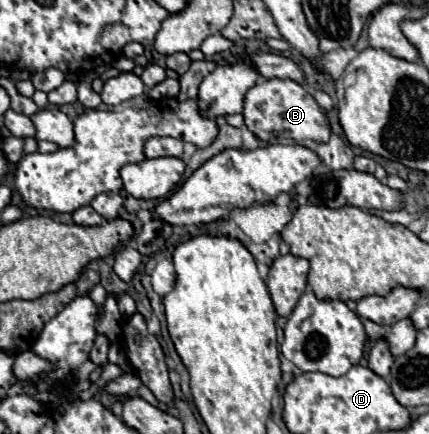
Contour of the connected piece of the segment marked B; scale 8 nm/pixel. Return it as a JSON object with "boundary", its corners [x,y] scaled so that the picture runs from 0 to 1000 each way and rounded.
{"boundary":[[[676,182],[601,187],[597,200],[573,214],[564,265],[573,293],[620,329],[643,329],[648,316],[685,320],[690,329],[699,329],[704,320],[751,329],[769,311],[769,293],[760,288],[760,260],[699,191]]]}

